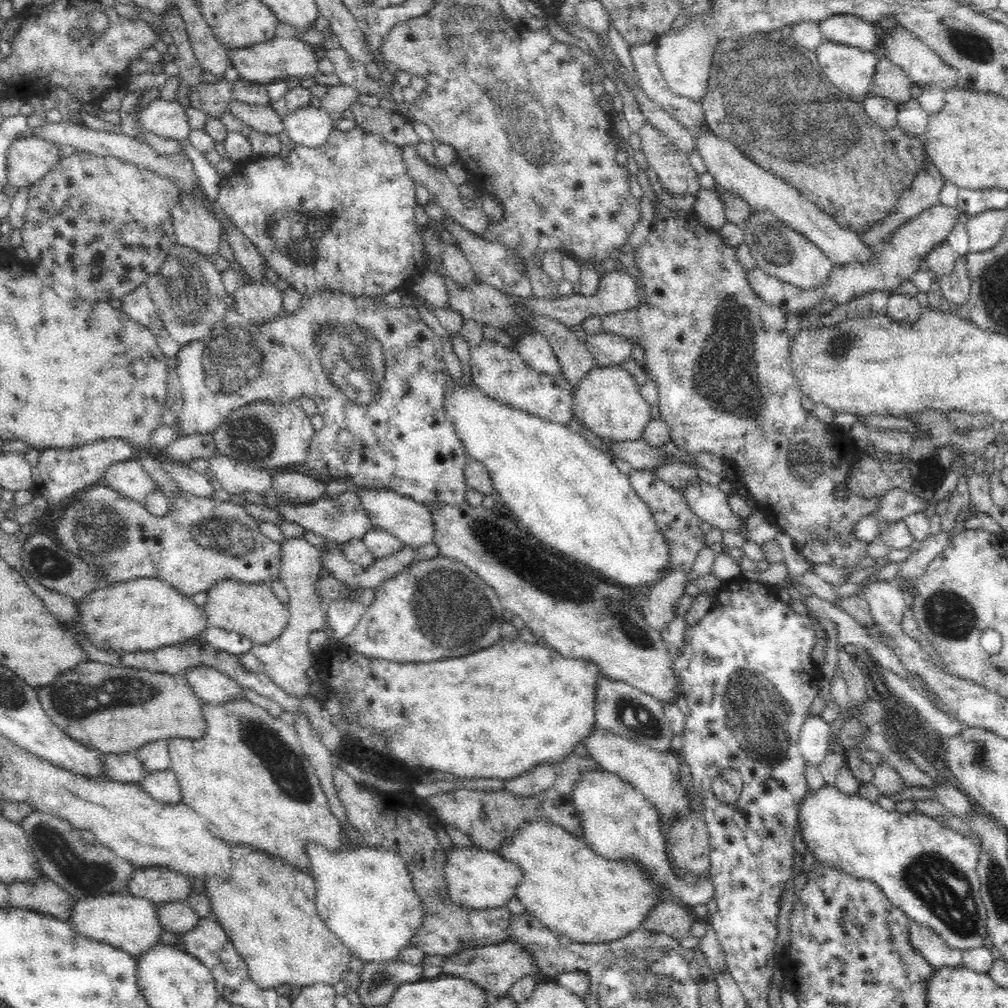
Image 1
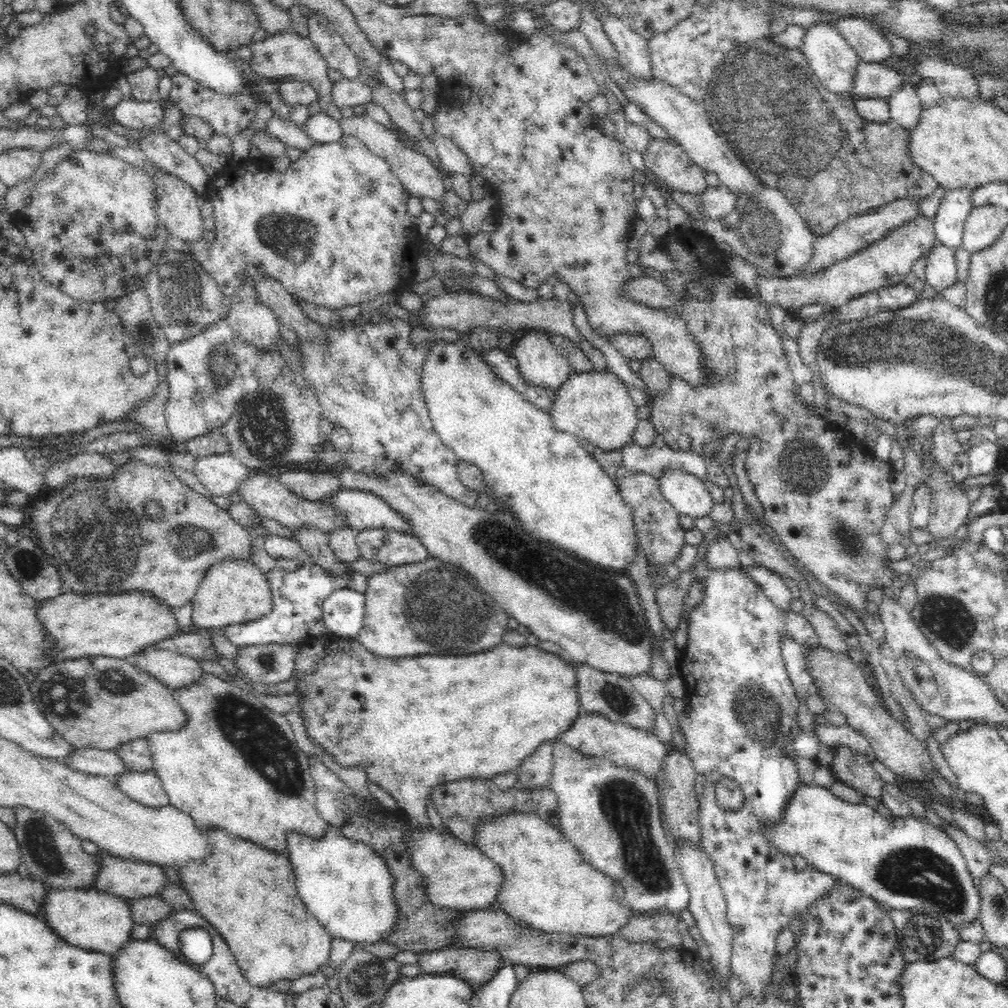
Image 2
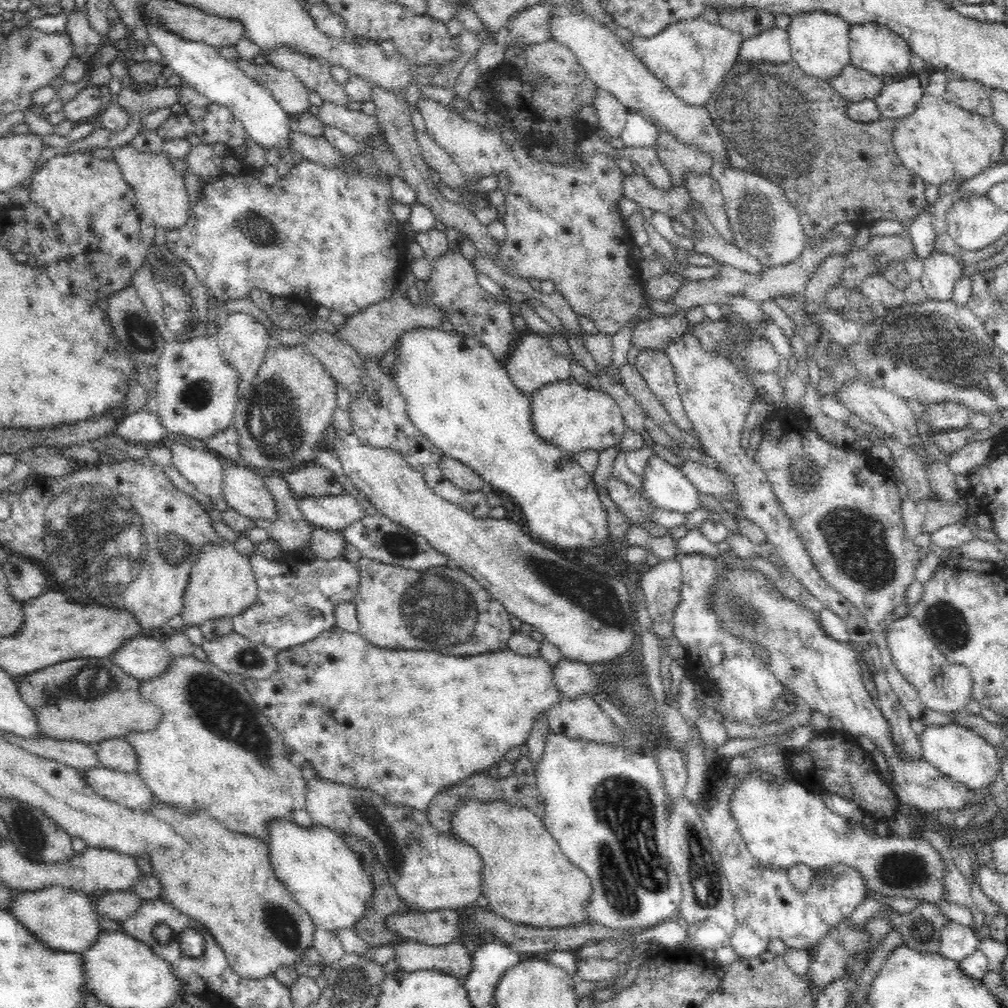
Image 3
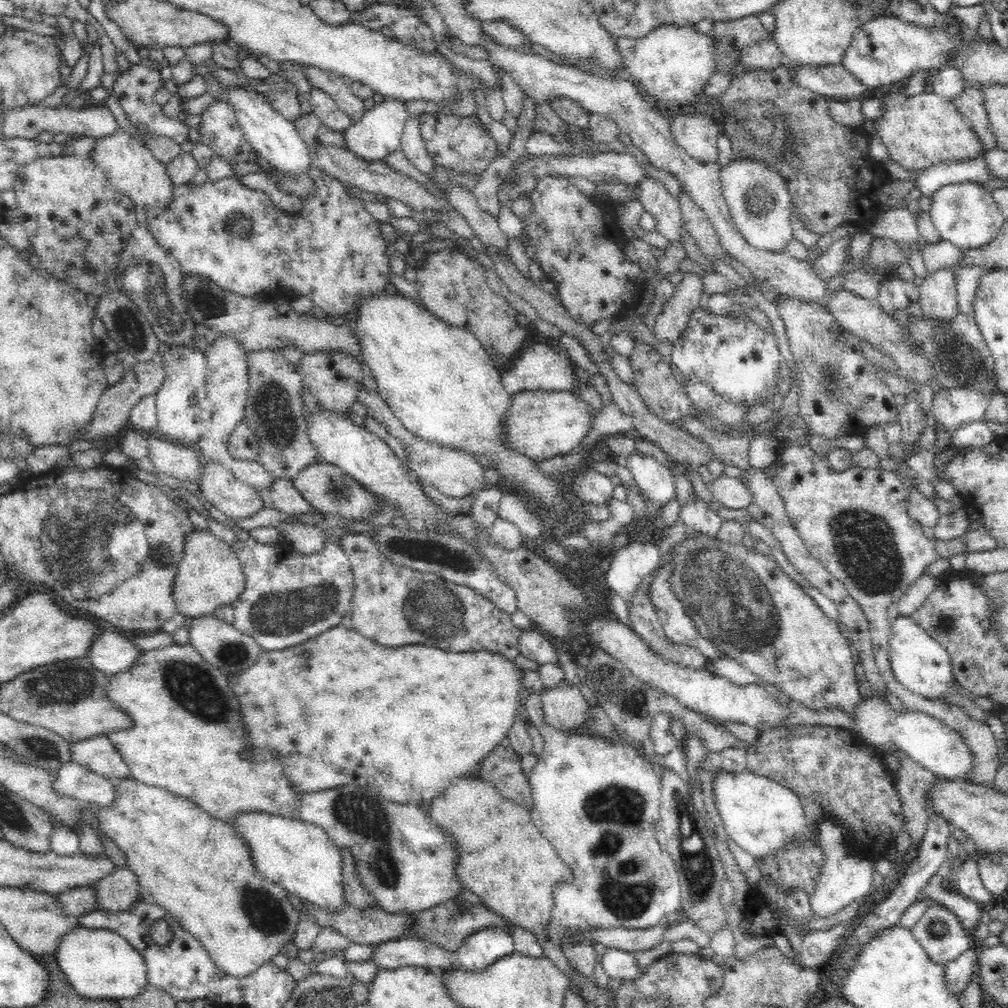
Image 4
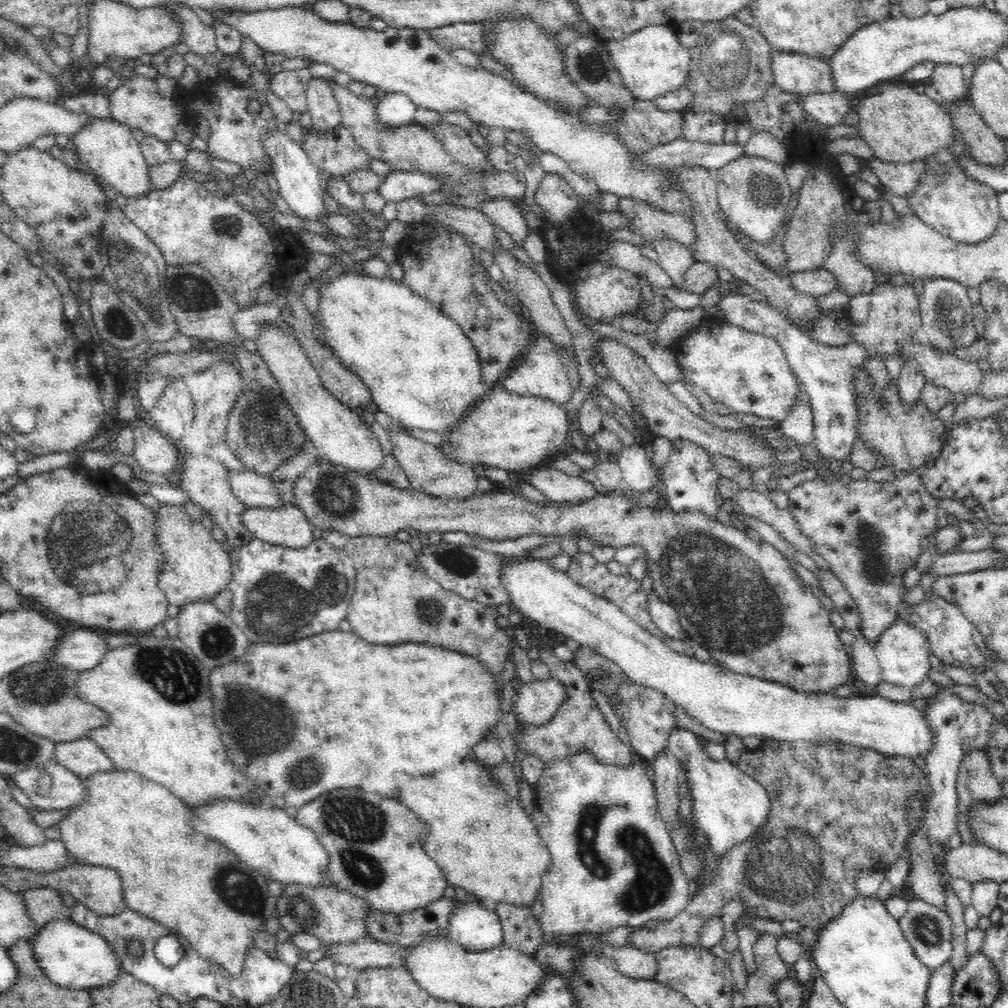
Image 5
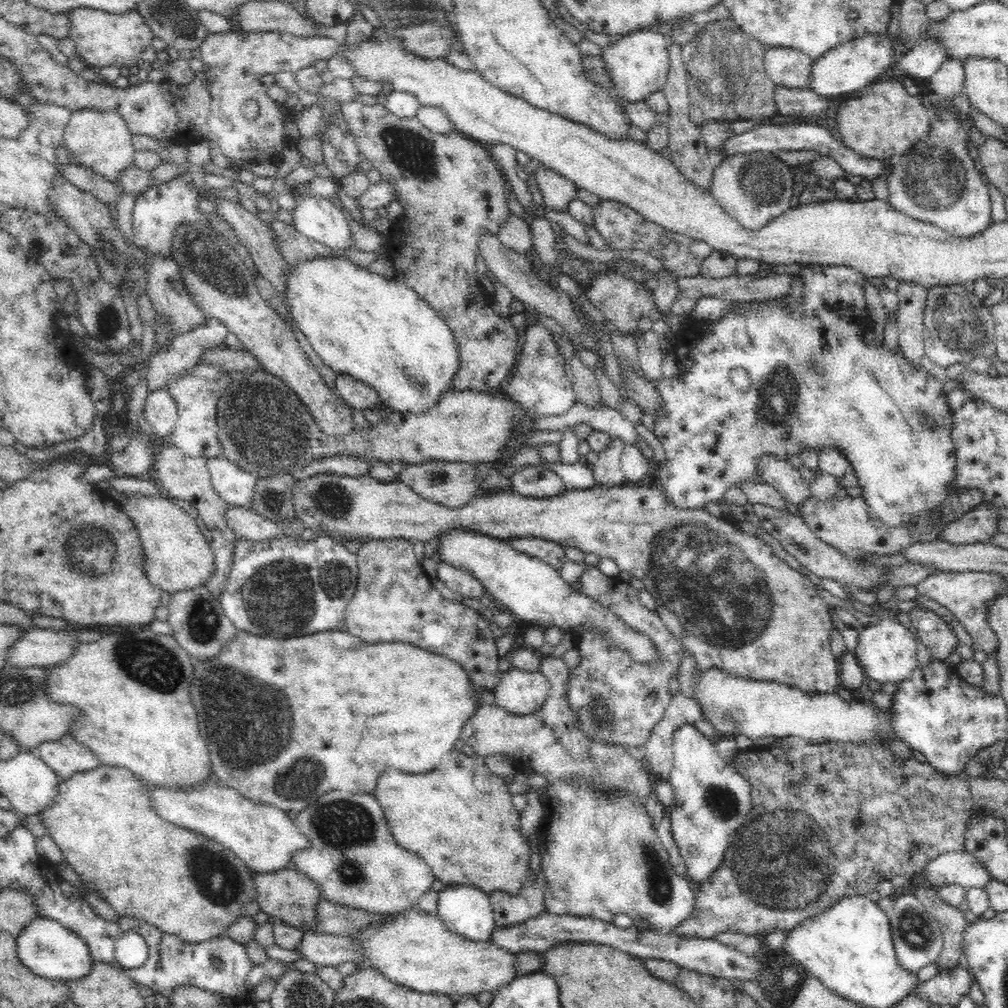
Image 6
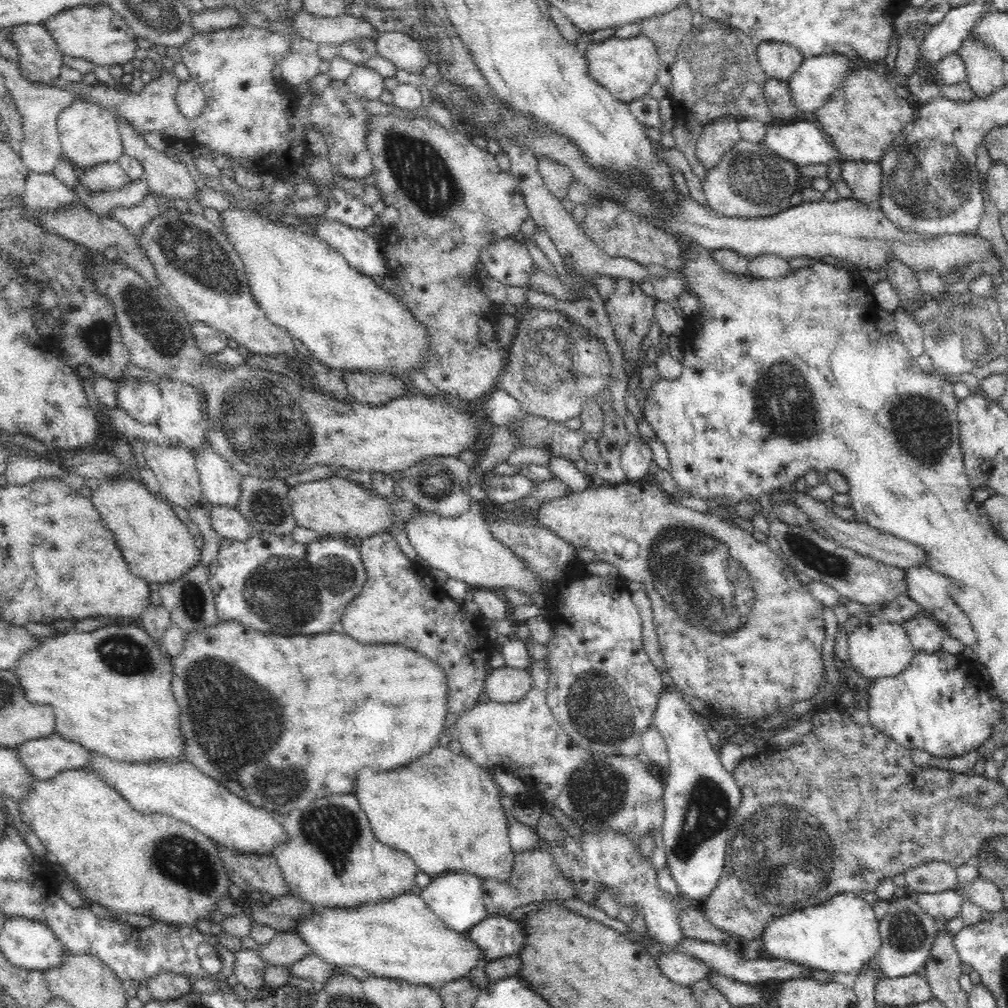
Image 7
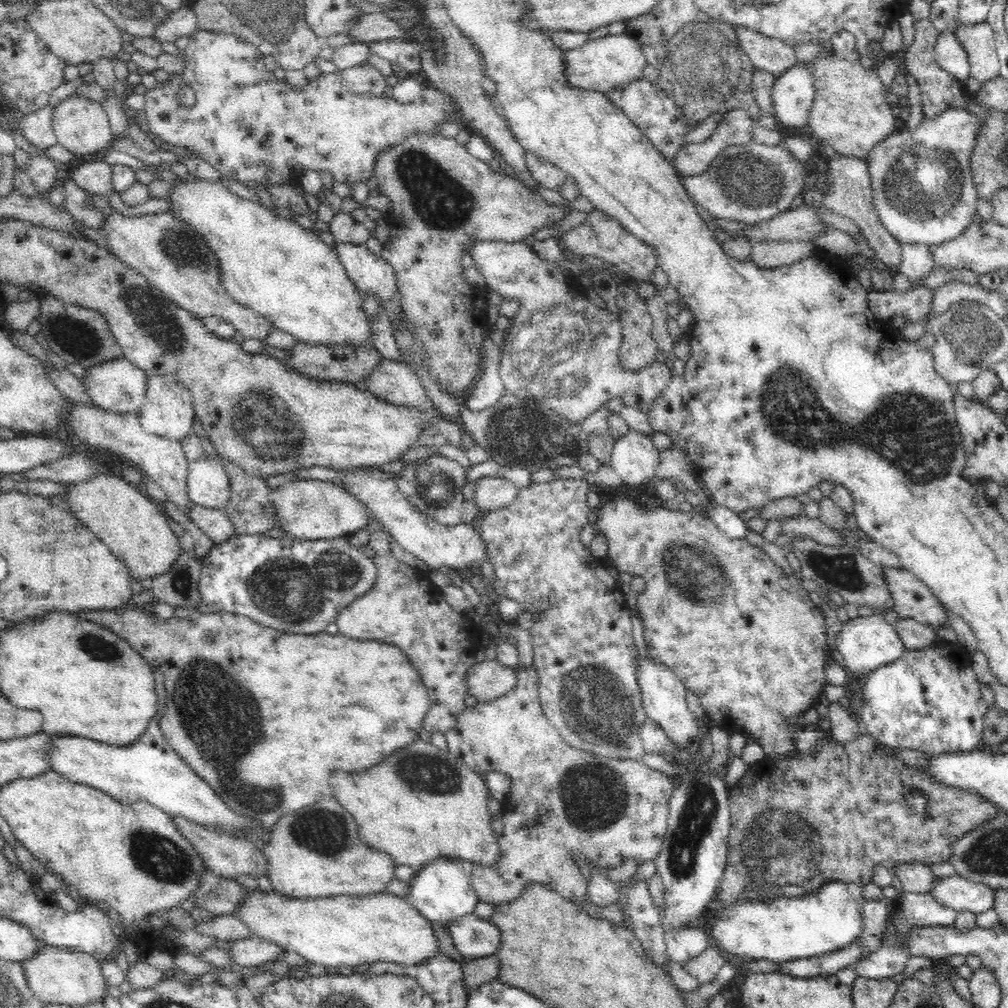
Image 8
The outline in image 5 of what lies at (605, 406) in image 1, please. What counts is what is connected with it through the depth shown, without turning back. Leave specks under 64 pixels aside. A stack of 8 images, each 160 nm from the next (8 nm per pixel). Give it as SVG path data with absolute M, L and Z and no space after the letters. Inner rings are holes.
M501 387L492 390L483 402L478 404L474 410L470 410L460 426L456 426L452 432L446 433L447 444L442 444L441 449L446 453L450 461L472 465L482 464L488 468L498 468L510 472L520 469L535 468L546 463L546 458L552 458L556 452L564 448L564 440L568 438L568 414L558 401L548 400L540 396L520 396L518 393L506 392Z

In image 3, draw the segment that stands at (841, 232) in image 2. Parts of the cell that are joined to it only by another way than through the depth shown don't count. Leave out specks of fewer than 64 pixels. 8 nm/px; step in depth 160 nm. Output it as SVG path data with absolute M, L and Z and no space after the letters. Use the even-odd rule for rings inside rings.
M860 229L855 230L852 236L838 234L834 239L814 249L812 247L805 247L802 254L794 262L780 267L766 267L758 274L748 273L736 267L722 265L718 269L717 277L682 282L682 286L676 291L674 298L670 300L671 307L687 311L694 308L694 306L704 306L710 303L727 307L733 296L742 296L742 298L748 298L748 300L755 300L761 303L775 297L790 296L790 294L803 292L811 274L828 256L836 256L836 254L840 256L840 254L846 254L852 249L854 238L856 238L855 234L858 232L860 232Z

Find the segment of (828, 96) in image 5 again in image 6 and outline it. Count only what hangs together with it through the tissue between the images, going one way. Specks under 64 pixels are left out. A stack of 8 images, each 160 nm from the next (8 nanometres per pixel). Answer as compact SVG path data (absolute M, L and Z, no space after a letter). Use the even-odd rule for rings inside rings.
M775 85L775 103L782 116L821 116L828 110L832 100L818 96L808 89L788 88Z

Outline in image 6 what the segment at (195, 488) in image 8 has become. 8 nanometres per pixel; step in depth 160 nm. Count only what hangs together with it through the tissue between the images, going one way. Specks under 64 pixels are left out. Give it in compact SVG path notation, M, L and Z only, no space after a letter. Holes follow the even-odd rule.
M226 458L206 460L213 489L230 506L248 507L254 499L255 484L258 477L234 465Z

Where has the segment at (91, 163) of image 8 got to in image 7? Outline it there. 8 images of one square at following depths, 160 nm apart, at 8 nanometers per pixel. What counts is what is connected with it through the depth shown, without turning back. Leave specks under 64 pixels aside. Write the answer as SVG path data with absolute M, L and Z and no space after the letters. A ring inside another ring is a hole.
M105 162L78 171L84 187L92 192L120 190L130 184L128 175L117 162Z

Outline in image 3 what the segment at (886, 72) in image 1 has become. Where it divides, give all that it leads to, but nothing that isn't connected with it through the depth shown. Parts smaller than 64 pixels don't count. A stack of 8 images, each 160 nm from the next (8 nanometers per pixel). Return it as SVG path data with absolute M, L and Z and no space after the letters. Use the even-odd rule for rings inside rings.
M851 62L836 77L830 86L848 103L876 98L884 86L882 76L868 72L867 69L856 68Z

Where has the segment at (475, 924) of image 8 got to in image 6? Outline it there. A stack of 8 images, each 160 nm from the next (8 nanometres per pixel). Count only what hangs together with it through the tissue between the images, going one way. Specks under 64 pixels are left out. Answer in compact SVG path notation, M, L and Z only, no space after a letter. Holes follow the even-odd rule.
M542 912L537 917L528 919L525 923L511 927L495 928L490 943L498 944L504 949L510 949L516 954L520 952L540 952L551 950L552 947L564 943L598 943L601 946L612 947L624 951L639 959L654 958L675 962L687 970L696 971L716 978L728 980L758 981L760 972L770 969L766 963L745 955L743 952L716 941L715 939L680 939L670 934L662 934L655 928L638 930L637 927L619 927L612 923L605 923L598 919L584 919L574 915L550 915Z

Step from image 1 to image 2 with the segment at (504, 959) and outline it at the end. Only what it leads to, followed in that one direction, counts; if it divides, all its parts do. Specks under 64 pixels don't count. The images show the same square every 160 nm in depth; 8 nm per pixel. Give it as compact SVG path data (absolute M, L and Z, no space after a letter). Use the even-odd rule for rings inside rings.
M450 946L418 953L416 964L422 973L454 975L475 988L490 982L500 972L504 958L498 949Z

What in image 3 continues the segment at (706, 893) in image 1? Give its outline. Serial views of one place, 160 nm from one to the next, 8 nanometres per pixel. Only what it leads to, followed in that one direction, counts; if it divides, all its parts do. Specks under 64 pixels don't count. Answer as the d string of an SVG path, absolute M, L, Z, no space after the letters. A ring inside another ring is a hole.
M551 731L546 734L544 752L542 758L535 764L535 781L540 790L543 803L543 814L541 819L548 832L555 837L563 853L580 870L583 870L591 879L591 902L588 906L592 920L602 926L623 931L633 929L647 929L662 921L677 918L679 906L683 899L683 888L673 865L667 855L667 815L668 795L665 791L662 771L659 769L657 758L650 758L650 754L636 755L624 752L620 748L609 746L608 743L585 742L582 739L570 739L563 735L553 734Z

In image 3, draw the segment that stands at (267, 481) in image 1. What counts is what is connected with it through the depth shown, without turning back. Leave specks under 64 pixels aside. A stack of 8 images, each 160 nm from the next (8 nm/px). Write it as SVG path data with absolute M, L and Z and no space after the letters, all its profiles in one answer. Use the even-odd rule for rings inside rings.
M176 440L169 449L172 465L188 482L212 499L221 496L224 467L229 461L204 448L192 447L188 442L180 443L180 440Z

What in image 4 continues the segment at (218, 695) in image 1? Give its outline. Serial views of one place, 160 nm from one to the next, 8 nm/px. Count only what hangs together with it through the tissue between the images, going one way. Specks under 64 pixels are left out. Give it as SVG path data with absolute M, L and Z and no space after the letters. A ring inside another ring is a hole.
M110 629L96 638L86 660L95 664L102 673L112 676L134 668L138 664L138 658L142 656L142 651L144 650L135 646L122 632Z

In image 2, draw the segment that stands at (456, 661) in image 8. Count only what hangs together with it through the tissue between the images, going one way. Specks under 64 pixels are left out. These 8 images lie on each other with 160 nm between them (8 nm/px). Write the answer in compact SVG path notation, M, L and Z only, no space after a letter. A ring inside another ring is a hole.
M434 557L388 567L367 578L364 620L357 642L384 659L422 654L472 654L502 644L508 614L458 566Z

